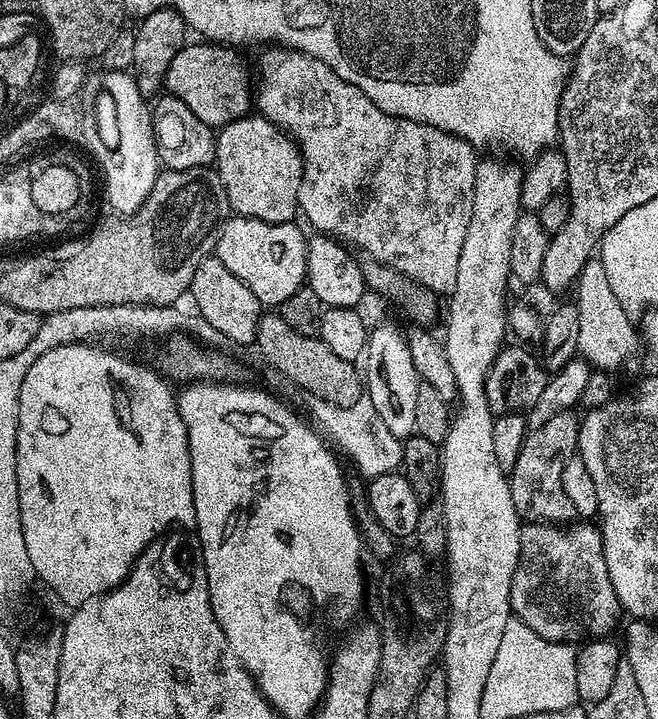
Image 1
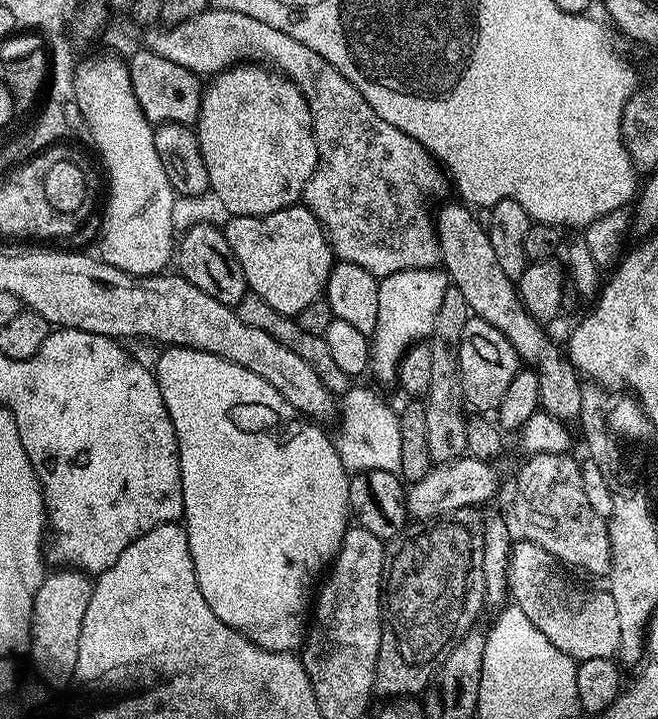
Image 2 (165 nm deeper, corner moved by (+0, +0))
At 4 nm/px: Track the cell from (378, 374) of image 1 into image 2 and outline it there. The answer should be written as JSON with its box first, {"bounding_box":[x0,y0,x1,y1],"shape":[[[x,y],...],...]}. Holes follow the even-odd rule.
{"bounding_box":[371,267,450,384],"shape":[[[443,267],[419,268],[418,270],[398,270],[398,274],[390,274],[380,280],[378,286],[378,326],[374,333],[372,345],[371,375],[376,375],[382,383],[388,384],[397,379],[400,359],[405,352],[417,342],[427,341],[434,330],[434,318],[438,318],[438,309],[442,306],[442,298],[446,298],[446,290],[450,287],[448,273]]]}

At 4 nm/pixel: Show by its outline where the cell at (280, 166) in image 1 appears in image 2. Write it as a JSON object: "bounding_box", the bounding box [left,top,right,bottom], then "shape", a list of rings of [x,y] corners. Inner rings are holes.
{"bounding_box":[194,62,318,216],"shape":[[[241,62],[231,70],[217,72],[211,77],[212,84],[203,89],[200,100],[200,119],[194,125],[194,131],[200,149],[202,150],[202,158],[206,162],[206,170],[208,171],[208,187],[211,195],[216,195],[220,199],[222,207],[232,216],[265,216],[266,214],[274,214],[283,208],[290,208],[303,197],[306,190],[306,182],[310,182],[310,178],[316,172],[318,166],[318,146],[316,145],[316,135],[312,129],[312,115],[310,114],[310,106],[306,102],[306,98],[302,94],[302,90],[292,80],[286,76],[280,75],[279,72],[267,67],[261,66],[256,62]]]}

